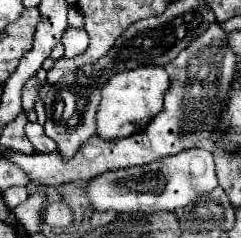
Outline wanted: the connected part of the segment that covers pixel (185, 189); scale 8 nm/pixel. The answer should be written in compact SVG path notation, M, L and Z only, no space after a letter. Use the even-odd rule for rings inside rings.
M187 149L173 157L165 157L161 161L153 161L147 165L137 167L125 167L117 171L105 171L105 175L97 175L87 181L85 195L95 211L115 211L115 213L155 213L155 211L177 211L185 205L189 205L199 195L205 195L217 187L215 177L215 163L213 155L207 149Z

